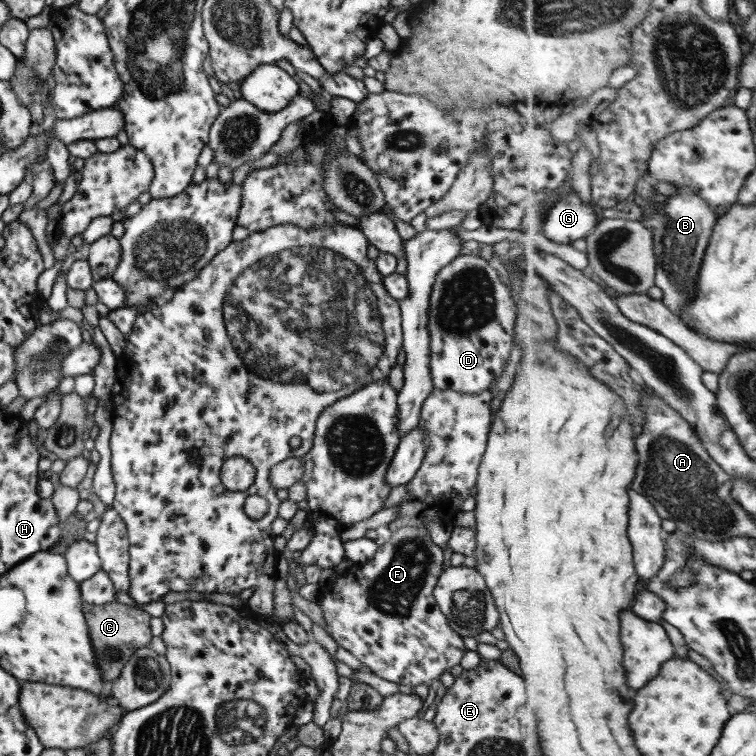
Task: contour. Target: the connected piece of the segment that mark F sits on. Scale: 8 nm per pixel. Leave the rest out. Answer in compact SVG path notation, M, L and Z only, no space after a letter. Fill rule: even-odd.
M401 527L391 532L390 538L384 542L365 564L357 566L357 573L345 574L332 578L321 585L316 600L321 609L325 624L323 630L341 648L345 648L367 670L375 675L407 686L439 683L443 672L459 664L461 657L467 651L461 637L449 628L447 619L441 614L433 598L432 592L437 577L441 574L443 554L429 538L424 528Z

